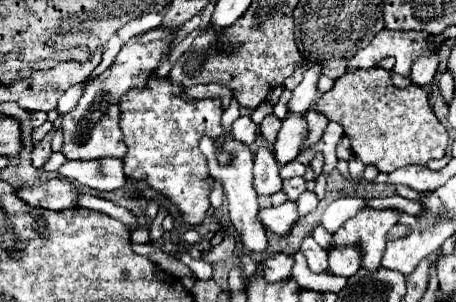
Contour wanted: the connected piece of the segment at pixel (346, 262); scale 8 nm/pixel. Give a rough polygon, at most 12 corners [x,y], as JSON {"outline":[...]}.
{"outline":[[355,248],[329,250],[329,272],[353,276],[361,268]]}

